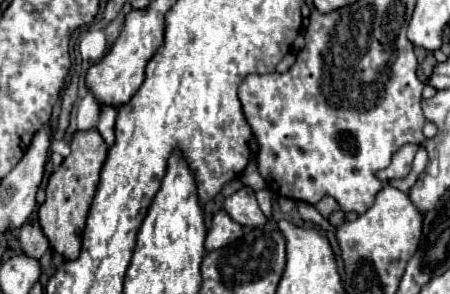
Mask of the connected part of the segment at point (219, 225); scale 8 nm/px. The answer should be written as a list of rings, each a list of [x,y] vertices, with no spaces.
[[[218,211],[212,219],[212,227],[206,235],[206,251],[216,251],[220,247],[226,247],[228,243],[234,243],[240,239],[242,227],[228,217],[226,211]]]

